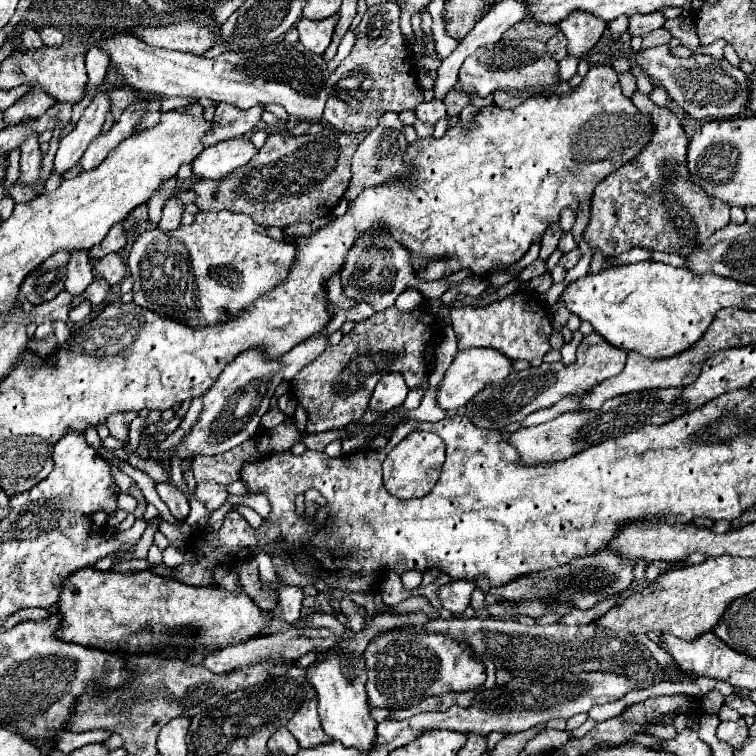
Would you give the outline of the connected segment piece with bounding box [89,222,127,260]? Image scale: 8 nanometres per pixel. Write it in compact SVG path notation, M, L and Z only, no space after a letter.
M119 222L119 224L115 224L115 226L111 228L111 232L103 238L103 244L97 244L97 246L91 250L89 256L95 256L95 260L99 260L99 258L103 258L103 256L107 256L107 254L111 254L111 252L123 250L125 244L127 244L127 234L125 234L125 230L123 230L123 224Z

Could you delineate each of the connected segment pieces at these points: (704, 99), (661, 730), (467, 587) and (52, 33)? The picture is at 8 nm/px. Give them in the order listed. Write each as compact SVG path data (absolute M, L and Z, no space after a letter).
M667 44L639 50L635 56L637 66L675 100L695 120L725 120L745 110L747 100L747 76L739 68L731 66L725 58L713 58L707 54L693 54L691 58L673 56Z
M647 724L645 726L646 733L649 735L654 735L659 739L671 740L676 736L676 729L670 724Z
M453 580L443 584L437 590L439 602L443 608L447 608L453 614L461 614L469 602L471 602L471 592L475 588L475 582L467 582L467 580Z
M45 26L45 28L39 28L39 34L43 38L43 42L47 46L57 46L57 44L63 44L63 32L57 30L57 28L51 28L51 26Z

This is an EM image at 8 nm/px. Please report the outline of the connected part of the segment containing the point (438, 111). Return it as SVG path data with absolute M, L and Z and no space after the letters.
M431 100L431 102L421 102L415 110L419 120L423 122L429 122L429 124L435 124L437 120L441 120L443 116L447 116L445 112L445 104L441 100Z

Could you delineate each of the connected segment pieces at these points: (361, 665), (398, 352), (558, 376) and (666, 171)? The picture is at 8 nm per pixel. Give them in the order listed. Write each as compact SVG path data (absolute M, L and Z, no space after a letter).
M333 646L325 652L325 658L321 662L313 662L305 668L307 682L315 688L319 698L319 716L323 730L331 736L341 740L343 746L359 748L361 752L367 752L371 744L375 742L375 726L377 722L371 718L367 708L367 694L365 694L365 660L361 654L351 652L345 646Z
M393 306L387 312L379 312L357 322L337 346L327 346L323 354L319 354L289 382L293 396L307 412L307 432L317 434L357 422L369 406L367 402L377 380L385 376L385 372L399 372L409 388L427 384L429 376L423 372L423 364L431 364L433 356L423 356L423 350L431 352L431 324L433 314L427 310L403 314Z
M591 332L579 344L577 360L571 366L559 366L559 362L555 362L551 366L541 364L539 368L511 372L511 376L507 376L503 382L489 384L483 390L479 390L465 406L465 416L479 428L503 430L505 426L513 422L523 422L531 412L557 404L567 394L581 396L583 392L585 394L591 392L593 386L619 374L623 370L625 358L627 358L627 352L607 344L607 340L603 340L603 336L599 336L597 332Z
M635 92L631 102L639 108L639 112L649 114L653 124L653 136L651 142L627 164L623 164L617 172L601 180L593 192L591 198L591 222L585 230L585 240L595 250L599 248L605 256L619 256L621 252L627 252L635 246L657 250L657 252L669 252L679 256L689 256L695 252L713 232L725 228L729 224L729 210L731 206L727 202L721 202L717 198L711 198L705 190L701 190L689 174L687 168L687 136L677 120L677 116L669 108L655 106L647 96L641 92Z

